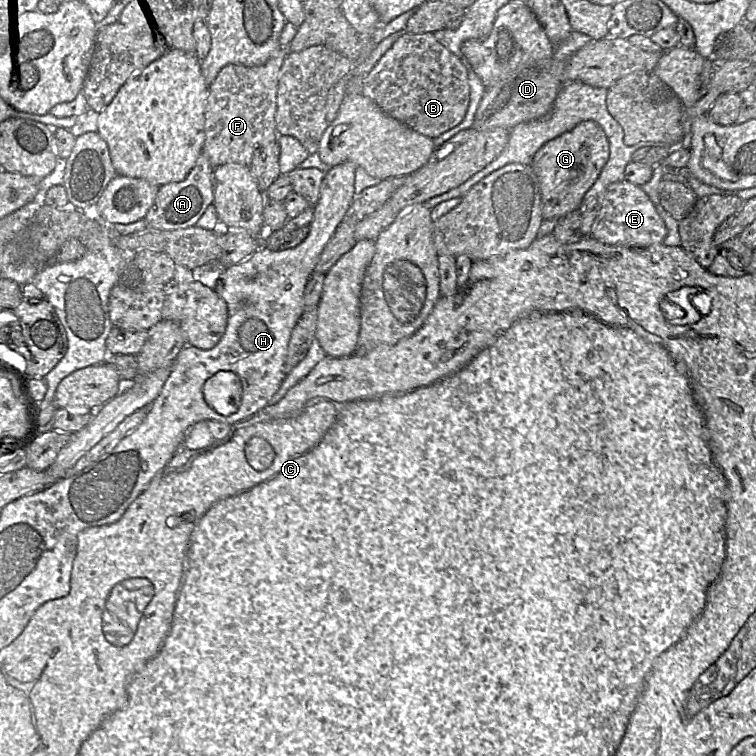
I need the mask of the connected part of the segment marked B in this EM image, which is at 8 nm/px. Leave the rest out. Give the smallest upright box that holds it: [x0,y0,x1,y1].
[361,33,470,139]

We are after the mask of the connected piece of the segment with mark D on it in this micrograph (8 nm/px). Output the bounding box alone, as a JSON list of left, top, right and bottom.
[471,37,662,131]

